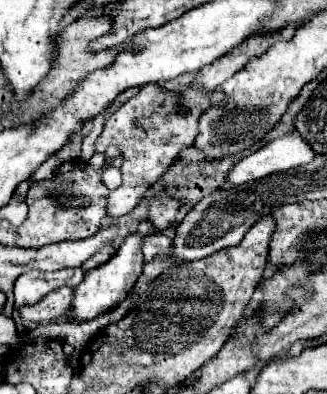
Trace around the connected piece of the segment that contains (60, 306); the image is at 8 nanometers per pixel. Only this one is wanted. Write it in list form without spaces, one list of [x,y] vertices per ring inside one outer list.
[[[68,286],[52,290],[42,300],[38,300],[36,304],[20,306],[20,316],[26,320],[32,320],[32,322],[60,320],[70,310],[70,298],[72,298],[72,288],[68,288]]]

